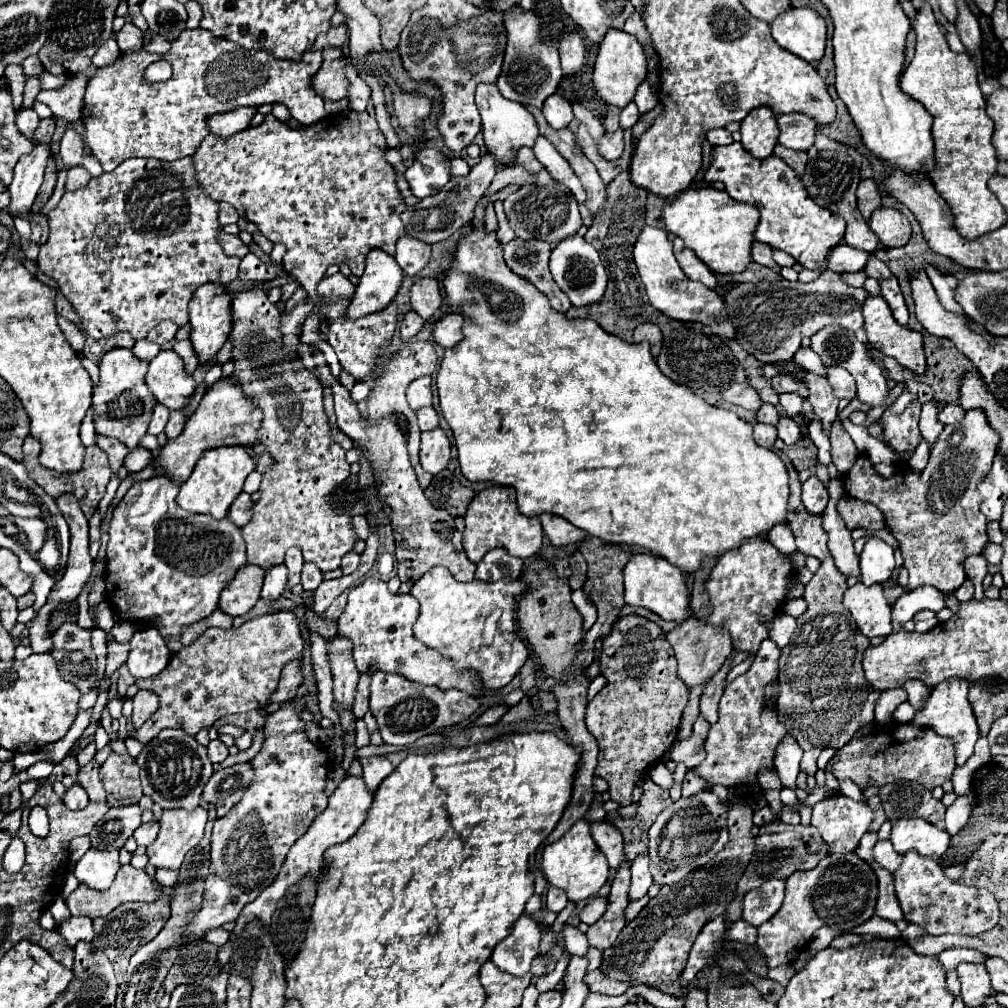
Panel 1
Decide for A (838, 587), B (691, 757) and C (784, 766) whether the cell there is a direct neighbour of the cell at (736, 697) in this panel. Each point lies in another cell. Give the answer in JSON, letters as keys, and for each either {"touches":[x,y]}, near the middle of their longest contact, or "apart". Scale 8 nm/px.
{"A":{"touches":[780,721]},"B":{"touches":[706,753]},"C":{"touches":[776,747]}}

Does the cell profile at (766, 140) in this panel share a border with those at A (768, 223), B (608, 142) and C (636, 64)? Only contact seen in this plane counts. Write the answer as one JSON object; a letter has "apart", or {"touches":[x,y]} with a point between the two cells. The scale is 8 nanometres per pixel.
{"A":{"touches":[752,155]},"B":"apart","C":"apart"}

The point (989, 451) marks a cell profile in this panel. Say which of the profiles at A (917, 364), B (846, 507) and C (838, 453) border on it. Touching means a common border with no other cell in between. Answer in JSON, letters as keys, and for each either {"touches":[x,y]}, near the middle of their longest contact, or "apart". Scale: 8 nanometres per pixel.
{"A":"apart","B":{"touches":[872,504]},"C":{"touches":[851,466]}}

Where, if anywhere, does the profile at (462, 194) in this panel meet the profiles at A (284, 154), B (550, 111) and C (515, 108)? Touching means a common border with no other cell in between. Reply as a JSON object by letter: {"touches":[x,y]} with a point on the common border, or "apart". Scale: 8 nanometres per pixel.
{"A":{"touches":[402,220]},"B":"apart","C":{"touches":[493,157]}}

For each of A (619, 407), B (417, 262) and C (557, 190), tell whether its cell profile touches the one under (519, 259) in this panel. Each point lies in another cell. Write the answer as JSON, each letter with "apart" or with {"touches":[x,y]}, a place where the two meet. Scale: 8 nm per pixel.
{"A":{"touches":[530,282]},"B":"apart","C":{"touches":[535,238]}}

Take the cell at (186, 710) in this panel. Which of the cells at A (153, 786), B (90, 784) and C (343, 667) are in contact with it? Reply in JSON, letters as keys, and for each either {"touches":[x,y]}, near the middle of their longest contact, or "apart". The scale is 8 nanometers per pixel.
{"A":{"touches":[170,728]},"B":"apart","C":"apart"}

